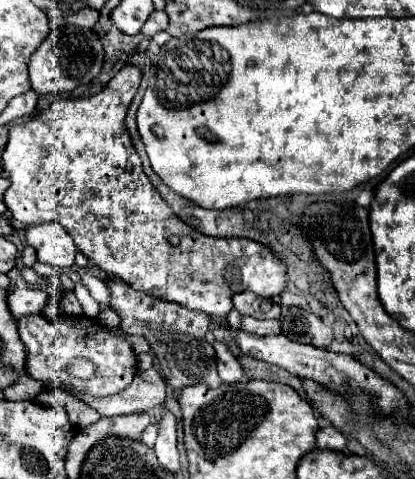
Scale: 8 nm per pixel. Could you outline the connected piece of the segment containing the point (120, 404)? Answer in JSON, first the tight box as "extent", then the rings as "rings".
{"extent":[82,369,164,417],"rings":[[[146,369],[138,371],[132,383],[112,395],[112,397],[82,397],[90,407],[94,407],[100,415],[104,417],[116,417],[116,415],[126,415],[126,413],[136,413],[136,411],[150,411],[156,409],[164,403],[164,379],[156,369]]]}

